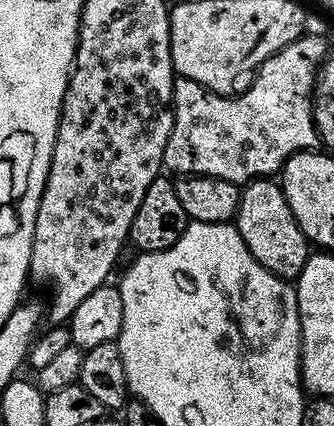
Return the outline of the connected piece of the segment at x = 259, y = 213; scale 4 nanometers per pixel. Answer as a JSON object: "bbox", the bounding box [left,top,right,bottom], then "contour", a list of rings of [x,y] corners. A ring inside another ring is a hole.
{"bbox":[236,178,308,282],"contour":[[[270,178],[249,181],[238,197],[236,227],[240,238],[244,238],[244,246],[248,246],[252,258],[256,258],[264,270],[287,282],[298,276],[308,255],[308,241],[284,198],[281,183]]]}

